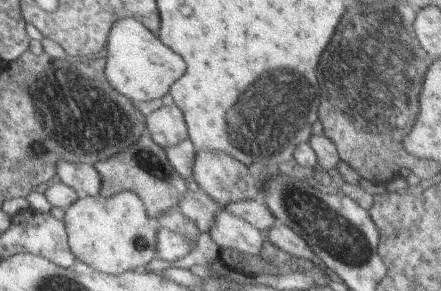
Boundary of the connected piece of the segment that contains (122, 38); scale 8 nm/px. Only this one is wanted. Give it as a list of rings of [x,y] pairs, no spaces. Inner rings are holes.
[[[133,18],[119,19],[113,24],[105,51],[104,74],[107,82],[111,82],[111,86],[133,104],[162,99],[185,74],[185,60]]]

